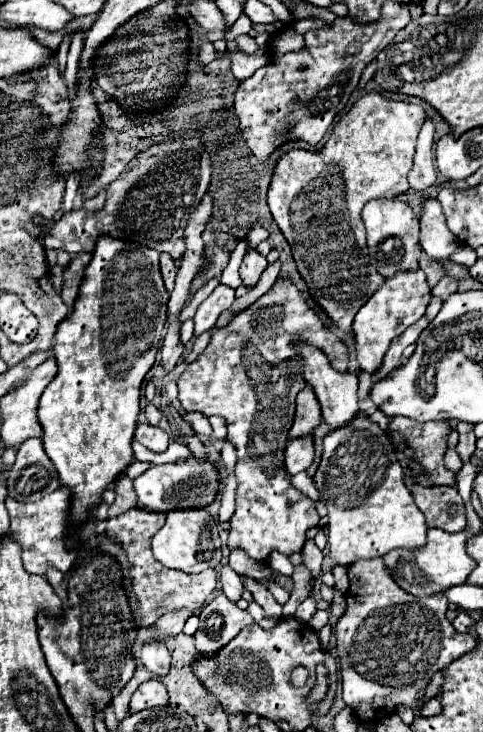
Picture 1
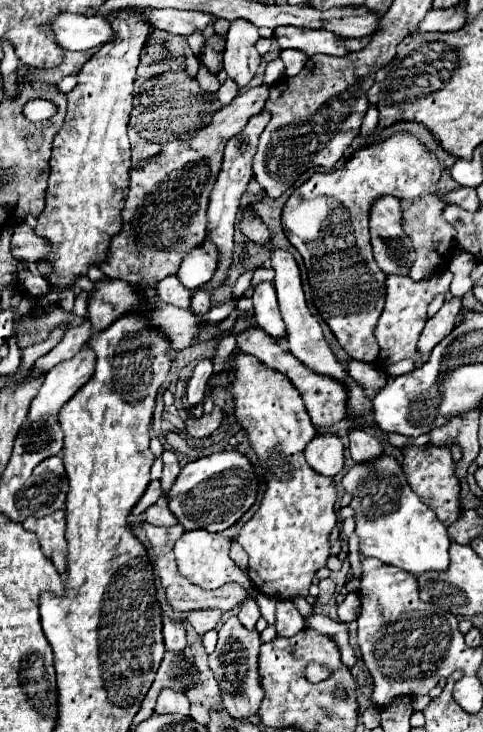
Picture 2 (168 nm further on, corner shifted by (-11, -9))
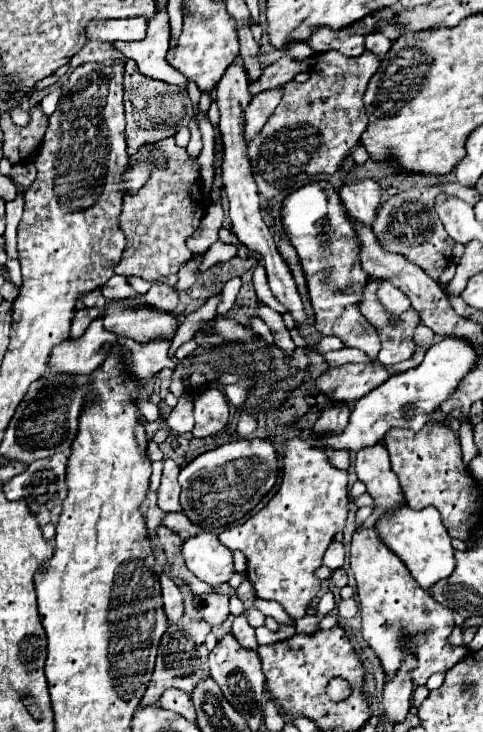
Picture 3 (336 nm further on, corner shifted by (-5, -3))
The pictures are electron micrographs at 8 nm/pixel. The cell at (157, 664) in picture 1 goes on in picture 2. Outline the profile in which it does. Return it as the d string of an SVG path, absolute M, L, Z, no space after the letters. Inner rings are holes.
M164 617L164 645L168 651L182 651L186 645L186 629L182 621Z

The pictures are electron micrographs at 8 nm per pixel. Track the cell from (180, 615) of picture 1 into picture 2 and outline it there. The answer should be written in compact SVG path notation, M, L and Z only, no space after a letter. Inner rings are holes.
M198 609L198 611L192 611L186 615L186 621L192 623L192 627L196 629L198 635L204 635L206 631L214 629L218 625L222 617L222 611L220 609Z

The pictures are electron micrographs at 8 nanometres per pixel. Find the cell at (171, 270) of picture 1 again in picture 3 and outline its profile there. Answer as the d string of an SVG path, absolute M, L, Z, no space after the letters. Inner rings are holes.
M154 281L152 287L150 287L150 291L142 299L144 299L146 305L162 309L162 311L174 311L176 305L178 305L178 301L180 301L176 287L160 283L160 281Z

